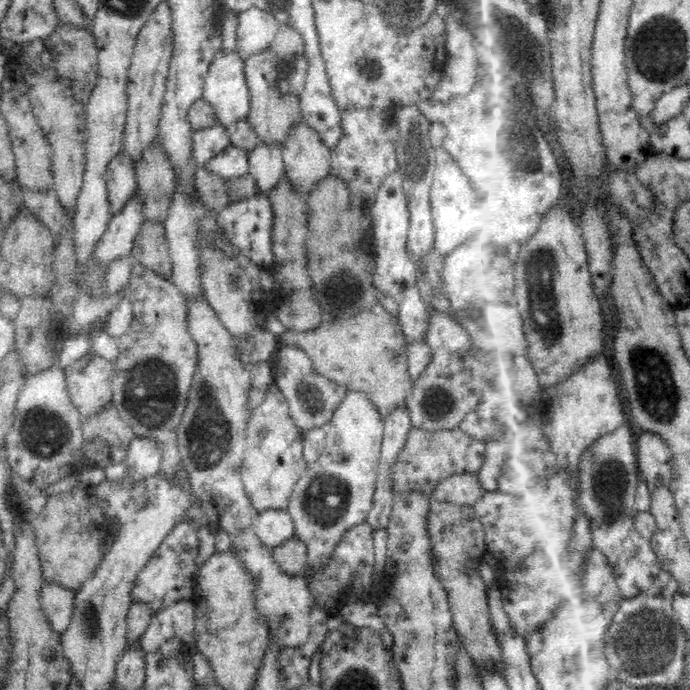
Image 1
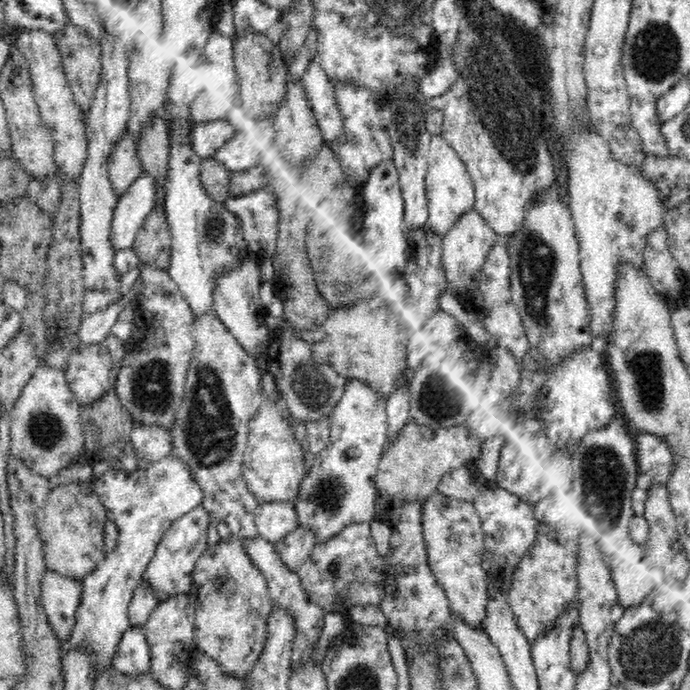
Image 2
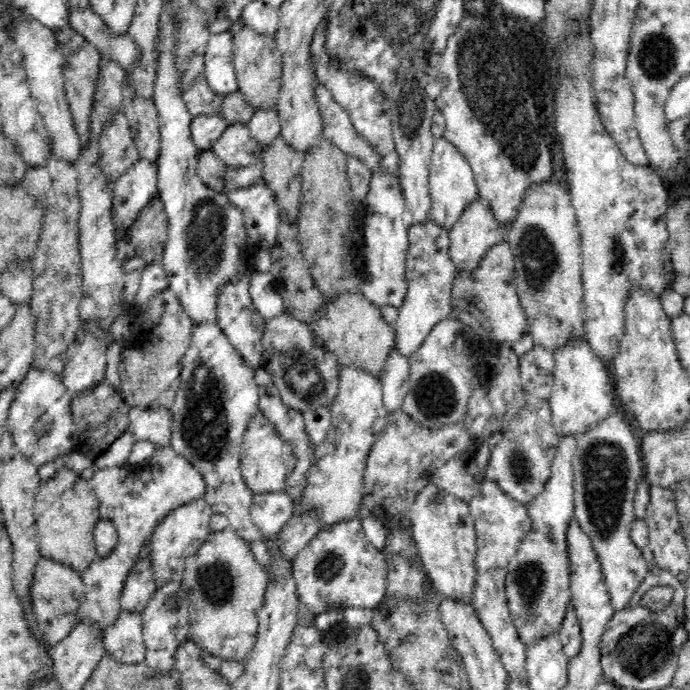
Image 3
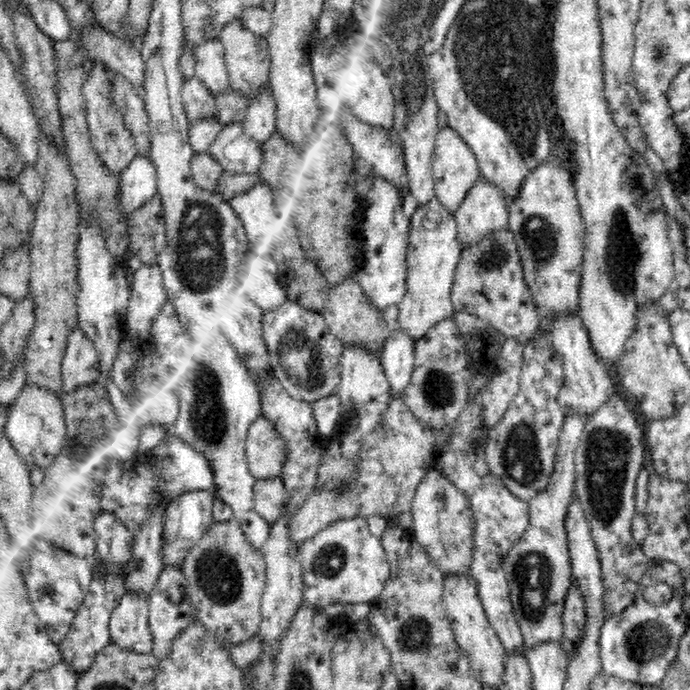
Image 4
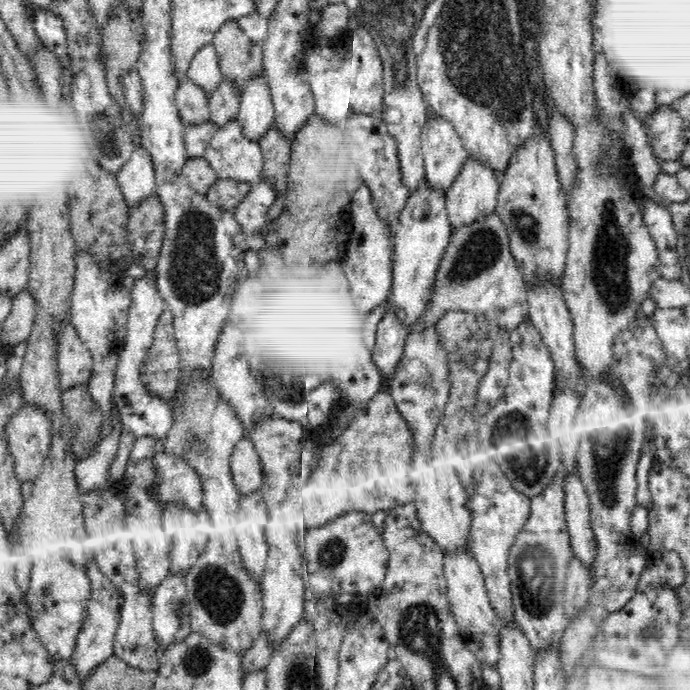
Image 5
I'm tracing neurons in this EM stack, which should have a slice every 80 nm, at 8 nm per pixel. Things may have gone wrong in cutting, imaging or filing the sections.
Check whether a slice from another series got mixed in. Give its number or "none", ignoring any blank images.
none

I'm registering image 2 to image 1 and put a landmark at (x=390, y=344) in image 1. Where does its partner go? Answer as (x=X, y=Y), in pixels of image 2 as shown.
(x=393, y=340)

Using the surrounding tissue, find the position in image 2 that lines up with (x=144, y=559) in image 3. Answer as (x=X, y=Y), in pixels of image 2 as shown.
(x=148, y=563)

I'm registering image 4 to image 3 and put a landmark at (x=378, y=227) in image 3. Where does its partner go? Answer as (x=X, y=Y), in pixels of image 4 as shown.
(x=382, y=220)

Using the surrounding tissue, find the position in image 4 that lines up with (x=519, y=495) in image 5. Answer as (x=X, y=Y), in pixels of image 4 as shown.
(x=514, y=503)

